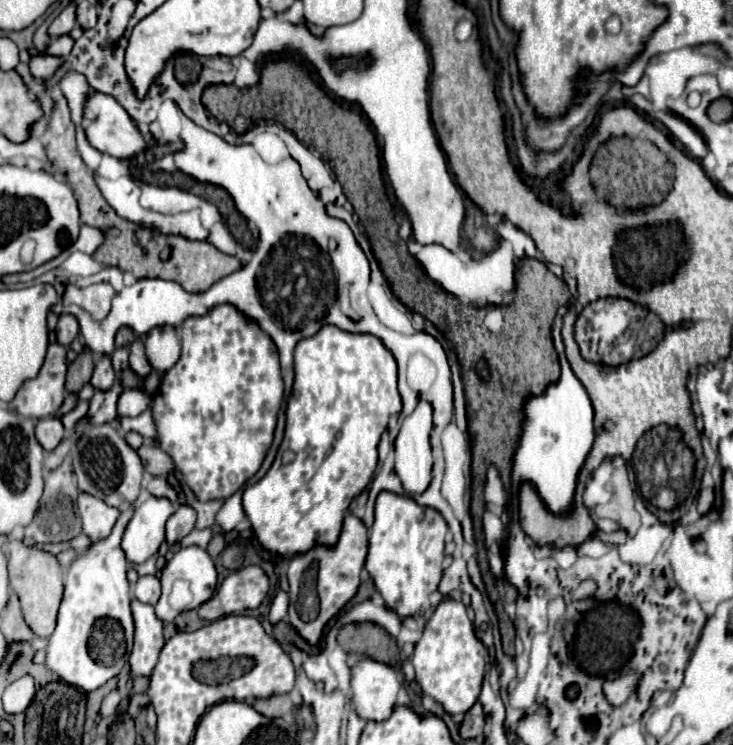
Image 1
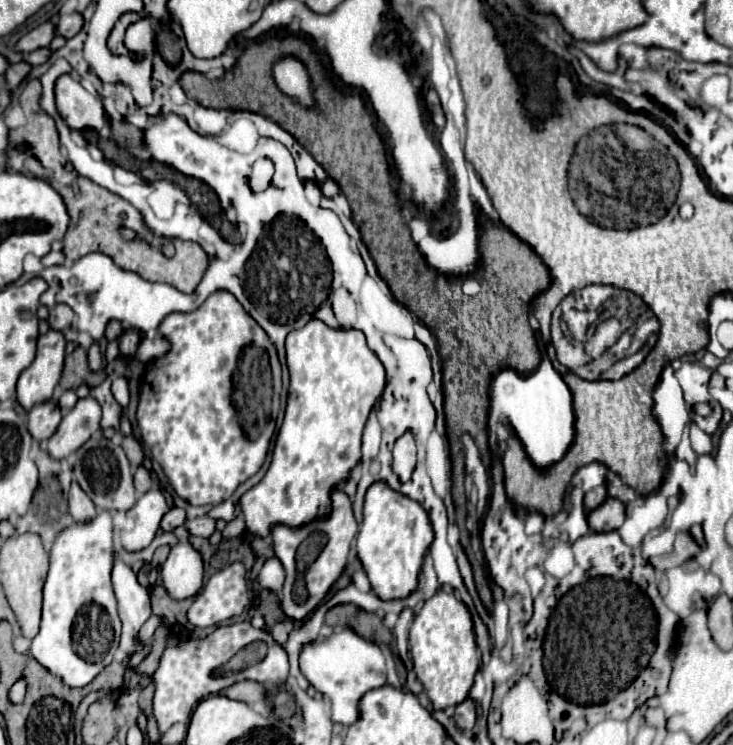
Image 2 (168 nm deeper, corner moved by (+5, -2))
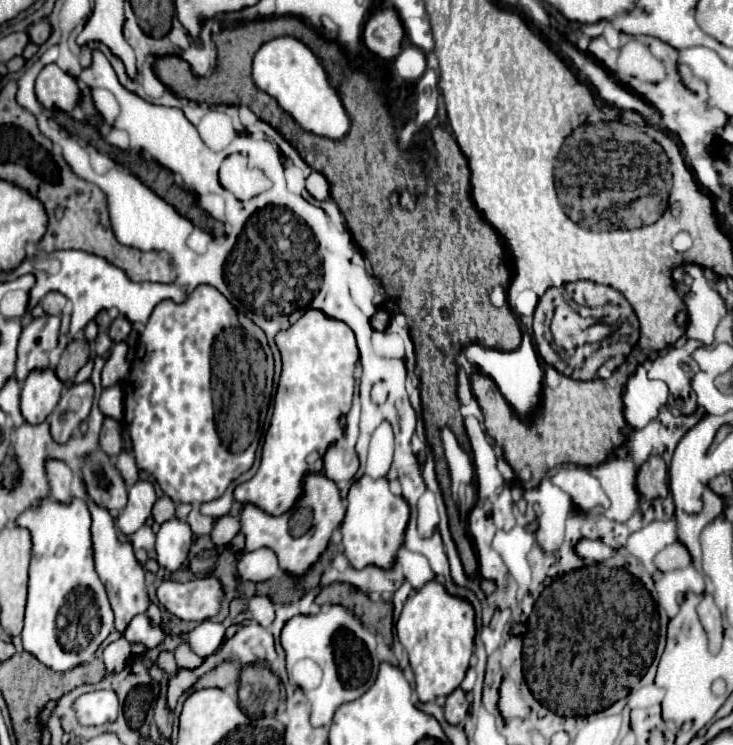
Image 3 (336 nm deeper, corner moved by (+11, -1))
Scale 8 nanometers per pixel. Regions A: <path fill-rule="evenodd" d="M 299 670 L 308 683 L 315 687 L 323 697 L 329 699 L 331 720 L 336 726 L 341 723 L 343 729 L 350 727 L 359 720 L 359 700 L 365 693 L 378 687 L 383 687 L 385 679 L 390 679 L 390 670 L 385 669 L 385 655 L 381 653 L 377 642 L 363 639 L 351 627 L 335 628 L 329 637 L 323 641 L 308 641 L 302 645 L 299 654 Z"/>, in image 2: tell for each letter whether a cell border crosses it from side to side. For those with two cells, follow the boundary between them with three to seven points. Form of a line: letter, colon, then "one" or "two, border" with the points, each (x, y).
A: one

